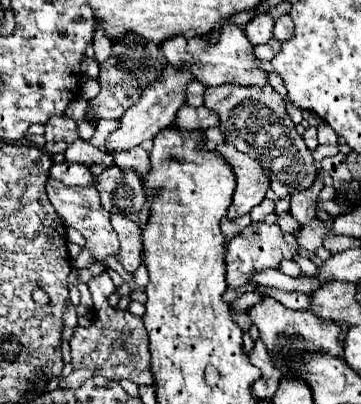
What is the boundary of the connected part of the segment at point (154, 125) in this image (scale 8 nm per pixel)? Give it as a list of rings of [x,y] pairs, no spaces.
[[[166,65],[164,69],[164,77],[160,77],[160,81],[156,81],[156,85],[144,89],[140,101],[136,105],[132,105],[118,121],[120,121],[120,127],[114,129],[108,139],[106,139],[106,149],[108,151],[124,151],[124,149],[130,149],[130,147],[136,147],[140,145],[142,141],[146,139],[152,139],[156,137],[162,129],[166,129],[172,121],[174,121],[174,115],[176,111],[182,107],[184,103],[184,85],[188,85],[192,81],[188,69],[184,71],[178,71],[174,69],[172,65]]]

